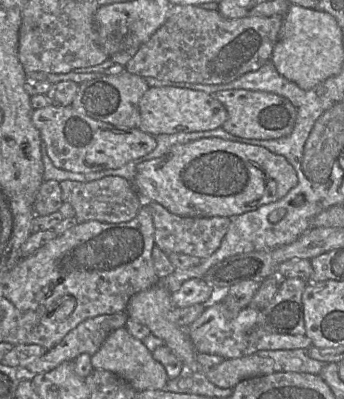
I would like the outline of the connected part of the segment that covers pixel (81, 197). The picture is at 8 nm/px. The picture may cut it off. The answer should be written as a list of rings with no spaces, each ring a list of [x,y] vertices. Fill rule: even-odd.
[[[108,176],[87,183],[64,180],[59,184],[63,203],[69,203],[74,208],[79,223],[94,220],[104,223],[128,222],[136,217],[144,202],[133,183],[119,176]]]

